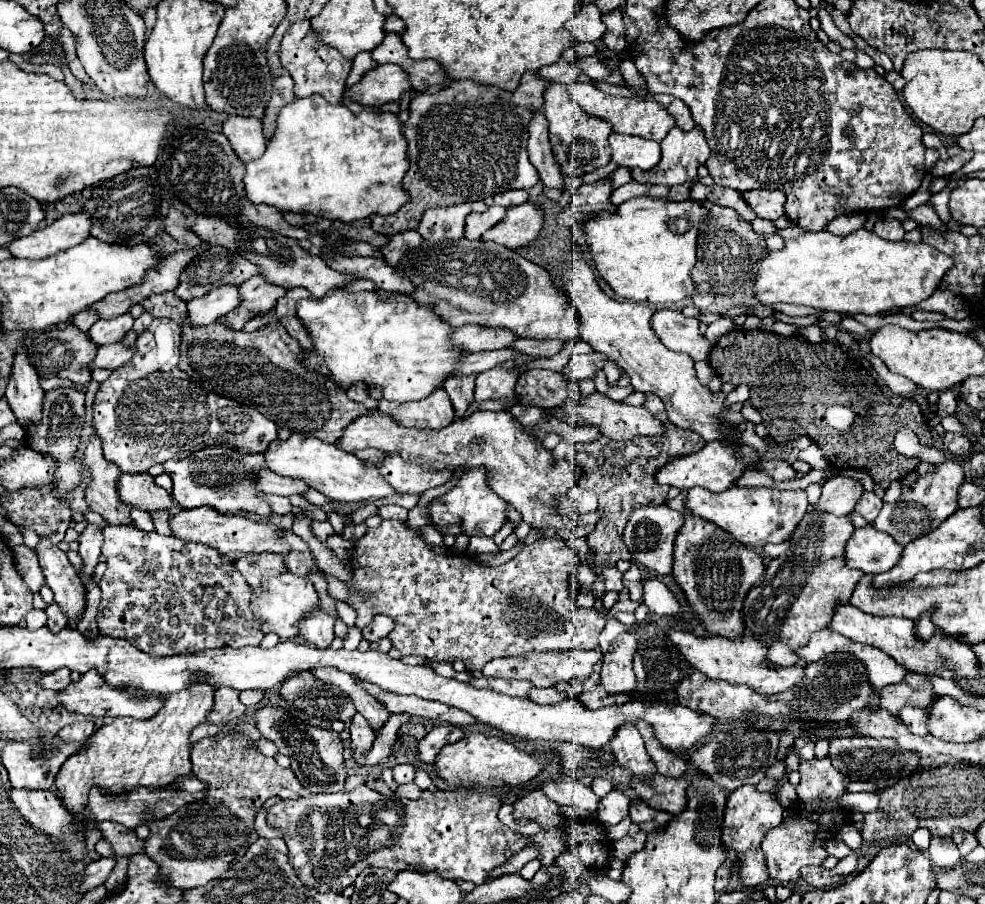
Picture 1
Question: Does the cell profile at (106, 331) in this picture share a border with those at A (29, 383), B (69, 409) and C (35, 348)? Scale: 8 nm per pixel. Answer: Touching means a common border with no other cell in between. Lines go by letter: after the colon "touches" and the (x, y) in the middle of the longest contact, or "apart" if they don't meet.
A: apart
B: apart
C: touches (91, 340)

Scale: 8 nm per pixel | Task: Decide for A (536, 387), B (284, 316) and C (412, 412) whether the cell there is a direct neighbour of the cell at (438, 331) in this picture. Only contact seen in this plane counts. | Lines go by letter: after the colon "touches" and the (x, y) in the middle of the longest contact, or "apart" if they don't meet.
A: apart
B: touches (301, 323)
C: touches (414, 400)

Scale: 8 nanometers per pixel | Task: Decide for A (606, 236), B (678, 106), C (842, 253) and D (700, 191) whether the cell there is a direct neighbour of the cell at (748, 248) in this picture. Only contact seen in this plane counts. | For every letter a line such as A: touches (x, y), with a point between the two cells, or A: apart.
A: touches (697, 241)
B: apart
C: touches (757, 267)
D: touches (730, 208)

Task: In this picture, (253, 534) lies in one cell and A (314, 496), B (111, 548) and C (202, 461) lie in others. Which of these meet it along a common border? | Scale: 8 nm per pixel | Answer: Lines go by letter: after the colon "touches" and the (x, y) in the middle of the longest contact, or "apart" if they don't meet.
A: apart
B: touches (204, 545)
C: touches (210, 508)

